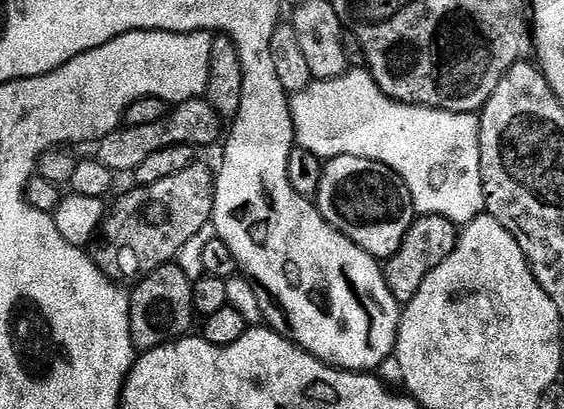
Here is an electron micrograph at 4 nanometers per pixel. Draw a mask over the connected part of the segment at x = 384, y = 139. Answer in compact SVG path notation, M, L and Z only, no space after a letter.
M349 69L338 79L318 79L312 82L305 91L297 91L291 96L290 106L292 108L292 125L296 133L296 142L299 150L309 151L315 155L317 160L327 161L334 157L358 157L369 159L375 163L382 164L388 168L397 179L400 180L411 204L412 210L417 216L434 215L441 219L449 219L452 223L463 225L476 218L485 210L484 206L484 182L482 181L482 169L480 168L480 116L467 111L461 115L455 115L453 111L438 111L433 107L413 107L409 103L397 103L395 99L384 95L378 85L373 81L372 75L366 69Z

